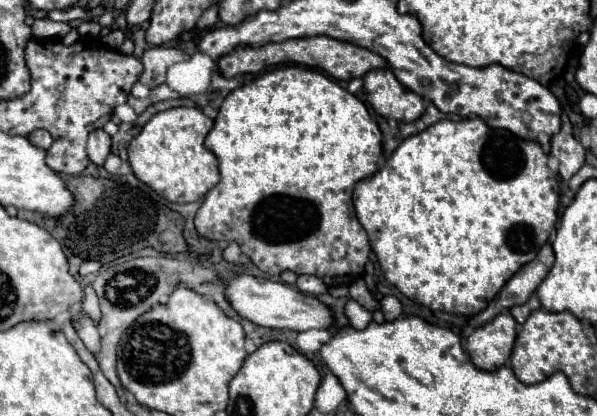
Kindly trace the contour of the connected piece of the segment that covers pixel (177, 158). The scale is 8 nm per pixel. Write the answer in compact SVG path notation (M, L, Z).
M182 106L158 112L128 144L128 164L132 166L134 176L170 202L184 204L202 200L220 180L218 160L204 146L204 138L212 124L214 122L204 116L200 108Z

